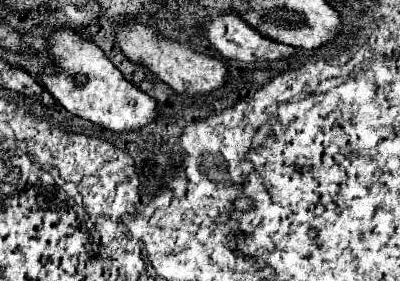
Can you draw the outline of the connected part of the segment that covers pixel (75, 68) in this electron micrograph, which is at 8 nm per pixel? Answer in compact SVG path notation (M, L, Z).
M59 30L49 40L51 54L57 58L61 70L45 70L41 84L51 92L51 96L71 114L91 120L113 132L129 132L143 128L159 118L159 104L149 94L135 88L129 80L121 76L115 64L103 54L99 46L83 40L71 30Z

